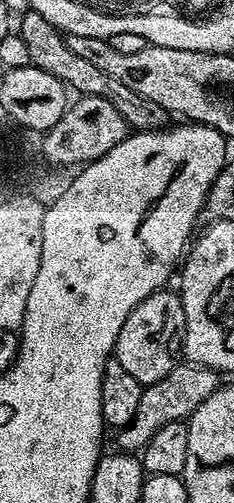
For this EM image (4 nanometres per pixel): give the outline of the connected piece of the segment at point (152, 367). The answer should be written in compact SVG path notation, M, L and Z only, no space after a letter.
M158 290L154 294L150 294L150 298L142 298L142 302L138 302L138 306L134 306L134 310L130 310L130 318L126 318L126 322L122 322L122 330L118 330L114 359L120 363L122 370L127 370L138 383L145 386L158 382L158 378L166 378L166 374L170 374L170 370L175 368L178 363L178 353L182 348L184 307L179 295L175 291L168 291Z

